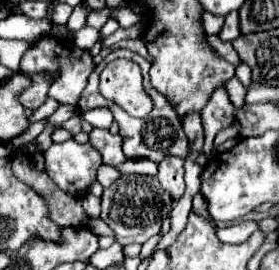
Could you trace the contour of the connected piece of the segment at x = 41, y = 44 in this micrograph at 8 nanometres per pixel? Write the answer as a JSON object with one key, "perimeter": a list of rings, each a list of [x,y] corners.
{"perimeter":[[[41,38],[39,42],[31,44],[27,48],[27,52],[21,58],[21,70],[25,74],[33,74],[33,72],[55,72],[57,78],[53,82],[53,86],[49,88],[51,98],[55,98],[59,104],[71,104],[77,106],[79,96],[87,84],[89,74],[93,72],[93,58],[89,52],[83,52],[81,48],[77,48],[75,44],[65,44],[59,42],[57,38]]]}

